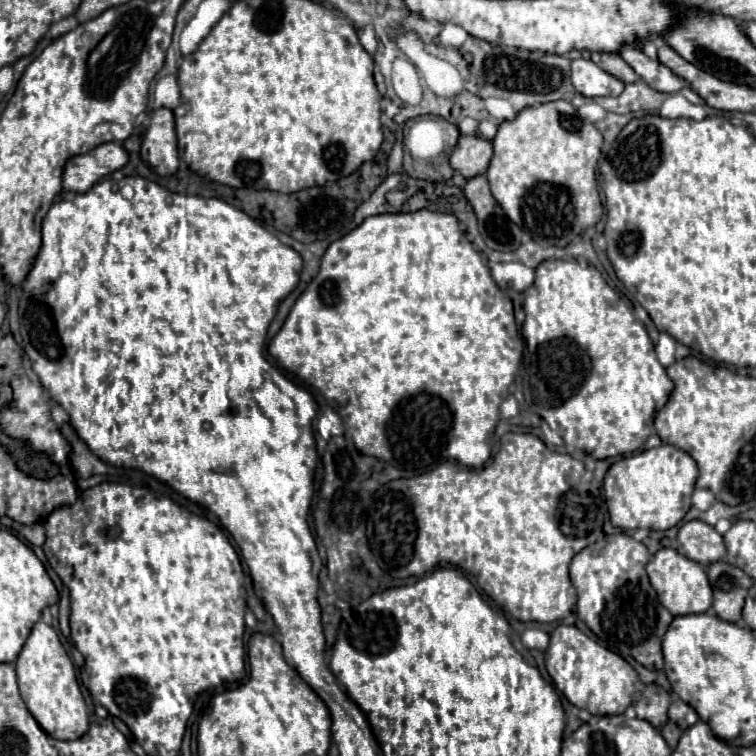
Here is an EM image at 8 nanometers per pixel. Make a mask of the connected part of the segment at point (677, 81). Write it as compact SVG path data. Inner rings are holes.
M624 46L624 48L620 50L620 56L632 66L632 70L634 70L648 86L652 86L652 88L658 90L658 92L672 94L672 92L678 92L678 90L682 90L682 88L688 86L684 78L678 78L668 66L662 66L662 62L650 60L642 50Z

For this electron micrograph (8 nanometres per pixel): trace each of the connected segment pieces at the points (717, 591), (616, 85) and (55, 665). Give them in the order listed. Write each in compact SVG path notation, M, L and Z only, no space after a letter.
M720 560L706 568L712 592L714 592L714 610L726 622L740 622L742 606L752 578L740 568Z
M574 60L572 62L572 84L576 92L586 98L594 96L618 96L624 90L624 82L604 72L592 60Z
M36 622L18 660L16 660L16 674L22 700L26 702L28 710L42 726L46 734L56 740L76 740L88 730L88 708L84 696L80 692L76 670L72 660L68 658L56 630L44 622Z

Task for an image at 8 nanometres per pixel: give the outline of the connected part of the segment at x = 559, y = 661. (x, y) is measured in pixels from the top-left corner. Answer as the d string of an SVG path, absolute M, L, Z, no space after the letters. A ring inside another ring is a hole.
M560 624L550 634L550 646L546 650L546 670L554 686L580 710L588 710L594 716L622 714L634 698L638 672L618 654L601 646L594 638L580 632L576 626Z

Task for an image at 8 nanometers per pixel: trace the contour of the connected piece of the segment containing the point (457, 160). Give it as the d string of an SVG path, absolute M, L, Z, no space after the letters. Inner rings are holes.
M460 136L454 152L450 154L450 164L456 172L460 172L466 180L488 170L488 162L492 158L492 144L478 136Z

